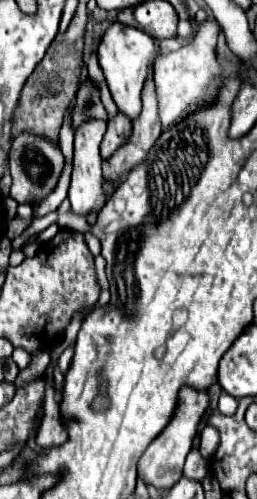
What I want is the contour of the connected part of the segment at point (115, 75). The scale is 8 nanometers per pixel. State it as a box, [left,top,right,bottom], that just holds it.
[99,23,159,121]

